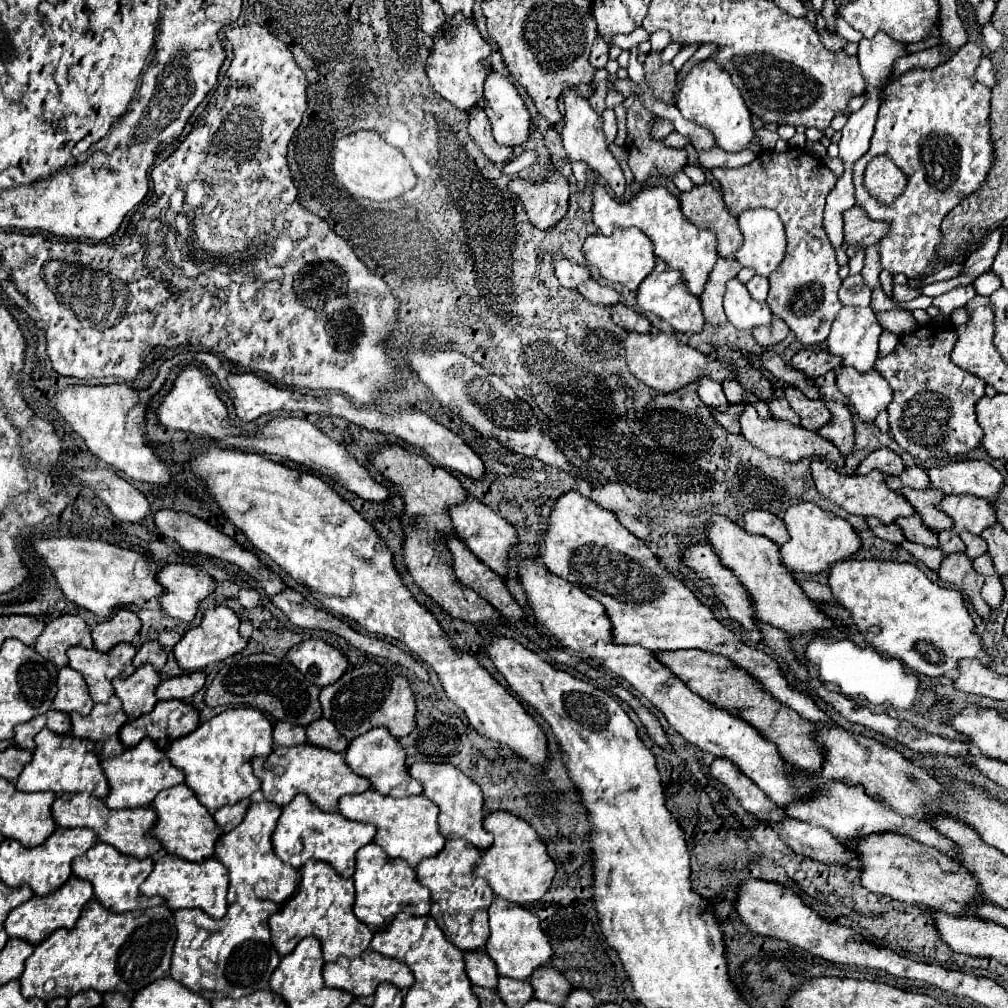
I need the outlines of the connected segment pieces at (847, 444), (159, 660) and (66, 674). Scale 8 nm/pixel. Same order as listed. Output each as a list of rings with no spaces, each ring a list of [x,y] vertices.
[[[826,402],[830,414],[832,414],[832,420],[820,428],[820,436],[830,440],[832,444],[838,446],[838,450],[848,456],[854,448],[854,424],[852,424],[852,414],[850,410],[840,404],[840,402]]]
[[[144,642],[140,648],[138,648],[138,652],[136,652],[136,656],[134,656],[134,660],[132,660],[132,664],[138,668],[138,666],[142,666],[142,664],[152,664],[158,672],[162,670],[162,666],[166,664],[166,650],[158,644],[158,642]]]
[[[62,668],[58,672],[58,692],[52,702],[56,710],[62,712],[78,712],[78,714],[88,714],[94,706],[94,702],[88,696],[88,686],[84,684],[84,678],[72,670],[72,668]]]

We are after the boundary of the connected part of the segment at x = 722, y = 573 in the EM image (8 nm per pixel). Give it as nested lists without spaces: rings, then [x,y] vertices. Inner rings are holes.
[[[690,544],[686,546],[682,554],[682,564],[688,566],[702,578],[716,598],[720,598],[730,614],[732,620],[740,622],[746,630],[758,630],[754,626],[754,612],[752,606],[746,602],[746,592],[740,588],[740,582],[736,582],[736,576],[728,572],[720,560],[716,560],[716,554],[708,544]]]

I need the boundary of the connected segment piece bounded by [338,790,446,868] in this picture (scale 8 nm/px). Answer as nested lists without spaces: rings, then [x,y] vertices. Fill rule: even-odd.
[[[368,790],[362,794],[342,796],[338,802],[338,812],[348,820],[376,826],[374,844],[378,844],[390,858],[406,860],[412,868],[416,868],[422,858],[436,856],[446,842],[444,836],[440,836],[440,830],[436,828],[436,806],[432,806],[432,802],[422,794],[408,798],[392,798],[376,790]]]

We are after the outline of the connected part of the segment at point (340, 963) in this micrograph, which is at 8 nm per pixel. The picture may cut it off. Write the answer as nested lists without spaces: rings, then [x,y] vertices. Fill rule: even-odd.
[[[372,950],[362,952],[358,958],[340,958],[340,960],[332,962],[332,964],[324,964],[322,976],[324,976],[326,986],[350,992],[354,998],[372,996],[380,982],[390,982],[390,984],[394,984],[400,990],[412,986],[412,972],[410,972],[410,968],[404,962],[398,962],[398,960],[392,960],[392,958],[384,958],[384,956],[380,956],[378,952],[372,952]]]

